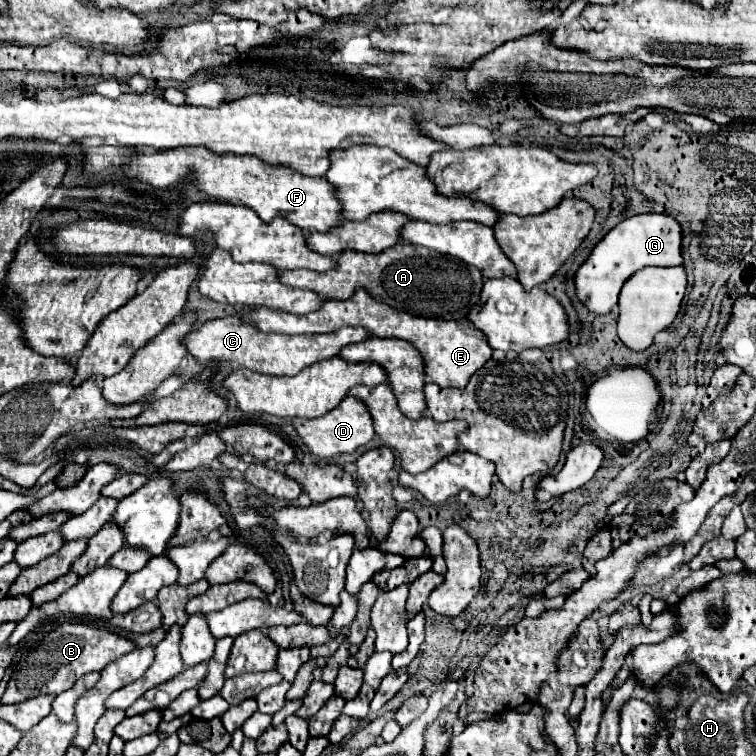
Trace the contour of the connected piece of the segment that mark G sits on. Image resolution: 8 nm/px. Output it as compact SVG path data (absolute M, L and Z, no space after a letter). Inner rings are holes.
M639 214L617 224L591 252L587 262L575 276L575 288L579 300L593 314L607 314L617 304L621 286L645 266L679 266L683 230L681 224L667 214Z

